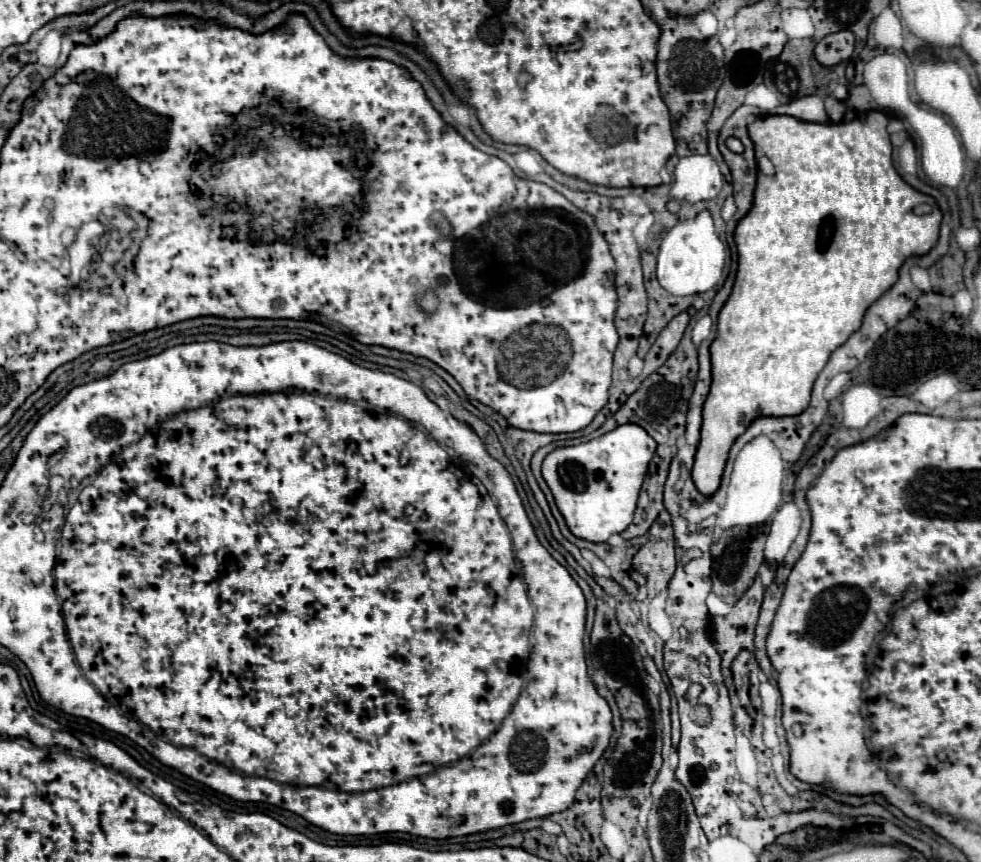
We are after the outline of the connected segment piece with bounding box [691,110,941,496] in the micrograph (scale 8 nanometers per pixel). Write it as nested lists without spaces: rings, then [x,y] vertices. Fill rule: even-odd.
[[[869,112],[863,120],[851,120],[851,122],[825,122],[825,124],[811,124],[811,122],[801,122],[791,116],[759,116],[751,126],[749,126],[749,138],[755,144],[755,156],[767,156],[773,166],[775,166],[775,176],[765,176],[759,174],[757,178],[757,188],[755,188],[755,200],[753,208],[749,214],[737,224],[735,228],[735,242],[737,242],[737,254],[739,254],[739,268],[737,268],[737,278],[733,284],[733,292],[725,306],[719,312],[719,324],[717,324],[717,338],[711,344],[711,392],[703,404],[703,428],[701,428],[701,442],[697,448],[697,456],[694,458],[693,482],[697,490],[703,496],[713,496],[715,490],[721,484],[723,468],[729,456],[729,448],[733,442],[747,430],[747,426],[755,420],[761,418],[763,414],[767,416],[783,416],[783,414],[801,414],[809,406],[811,398],[811,388],[819,372],[829,360],[829,354],[839,348],[853,332],[861,328],[863,316],[867,308],[881,298],[899,278],[899,268],[909,256],[925,256],[937,242],[939,238],[939,222],[941,222],[941,212],[931,196],[925,196],[911,188],[893,168],[891,162],[891,140],[887,132],[887,122],[889,118],[883,112]],[[917,204],[931,204],[933,212],[927,216],[915,216],[911,212],[913,206]]]

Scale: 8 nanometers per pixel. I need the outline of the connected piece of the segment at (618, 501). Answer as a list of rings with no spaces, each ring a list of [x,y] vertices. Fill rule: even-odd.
[[[623,424],[615,430],[589,440],[579,446],[557,448],[543,460],[543,478],[553,492],[559,512],[563,514],[569,530],[583,540],[589,542],[607,542],[607,538],[615,532],[623,532],[633,522],[633,512],[637,504],[637,496],[647,472],[647,466],[655,454],[657,442],[637,424]]]

